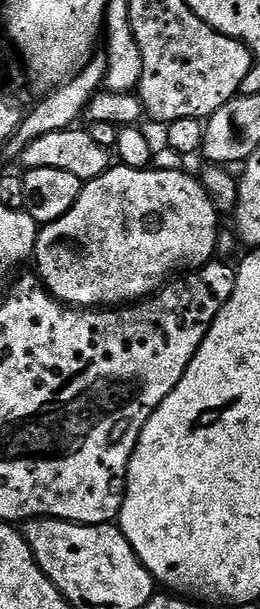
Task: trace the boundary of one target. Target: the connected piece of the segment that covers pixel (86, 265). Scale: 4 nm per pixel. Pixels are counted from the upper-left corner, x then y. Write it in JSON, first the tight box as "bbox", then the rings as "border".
{"bbox":[34,164,222,308],"border":[[[116,164],[96,179],[85,181],[84,190],[78,196],[74,208],[70,208],[70,212],[66,212],[66,216],[47,223],[36,235],[34,263],[36,262],[37,268],[35,267],[35,269],[49,294],[69,308],[120,308],[125,304],[135,304],[155,295],[165,285],[166,280],[173,276],[179,275],[181,272],[195,272],[213,261],[217,257],[216,237],[220,234],[219,226],[222,218],[216,209],[216,205],[212,203],[212,197],[208,195],[204,185],[200,183],[199,177],[192,175],[191,178],[190,175],[184,173],[183,169],[158,170],[149,168],[139,170],[138,168]]]}

